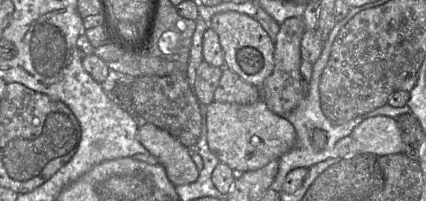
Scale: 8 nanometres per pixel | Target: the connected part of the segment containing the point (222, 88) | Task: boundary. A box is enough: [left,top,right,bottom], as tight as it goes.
[214,68,259,105]

